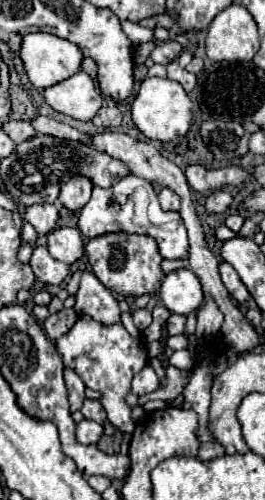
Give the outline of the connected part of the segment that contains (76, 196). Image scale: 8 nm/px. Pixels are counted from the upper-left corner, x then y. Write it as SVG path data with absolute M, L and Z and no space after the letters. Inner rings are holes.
M76 175L68 183L62 185L58 199L62 201L62 205L68 211L78 211L78 209L82 209L88 203L90 193L92 193L92 181L86 179L86 177Z

